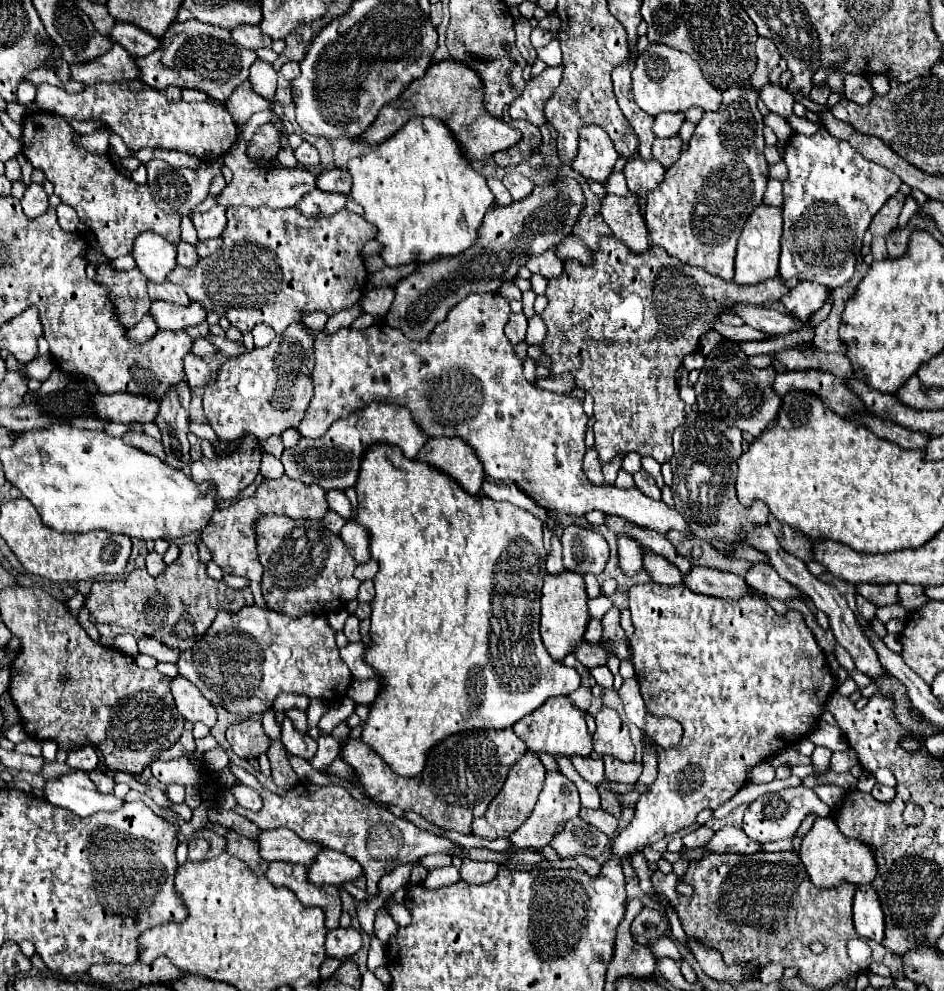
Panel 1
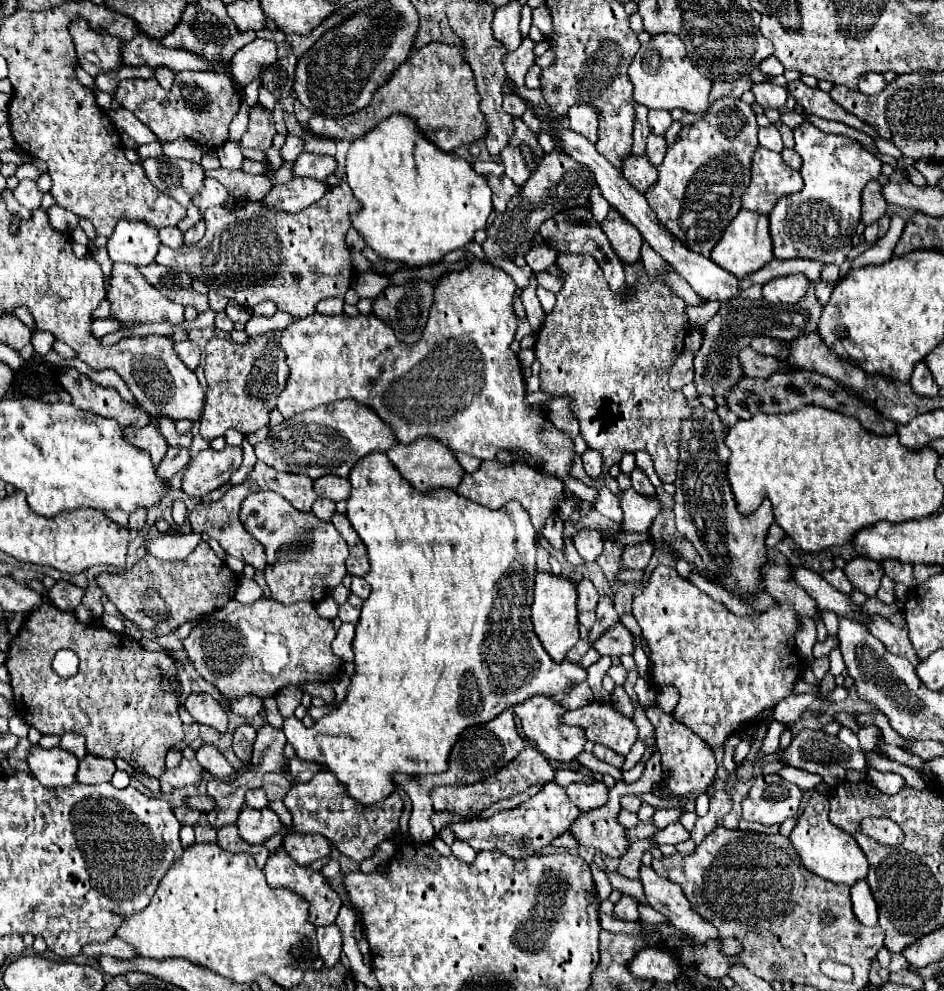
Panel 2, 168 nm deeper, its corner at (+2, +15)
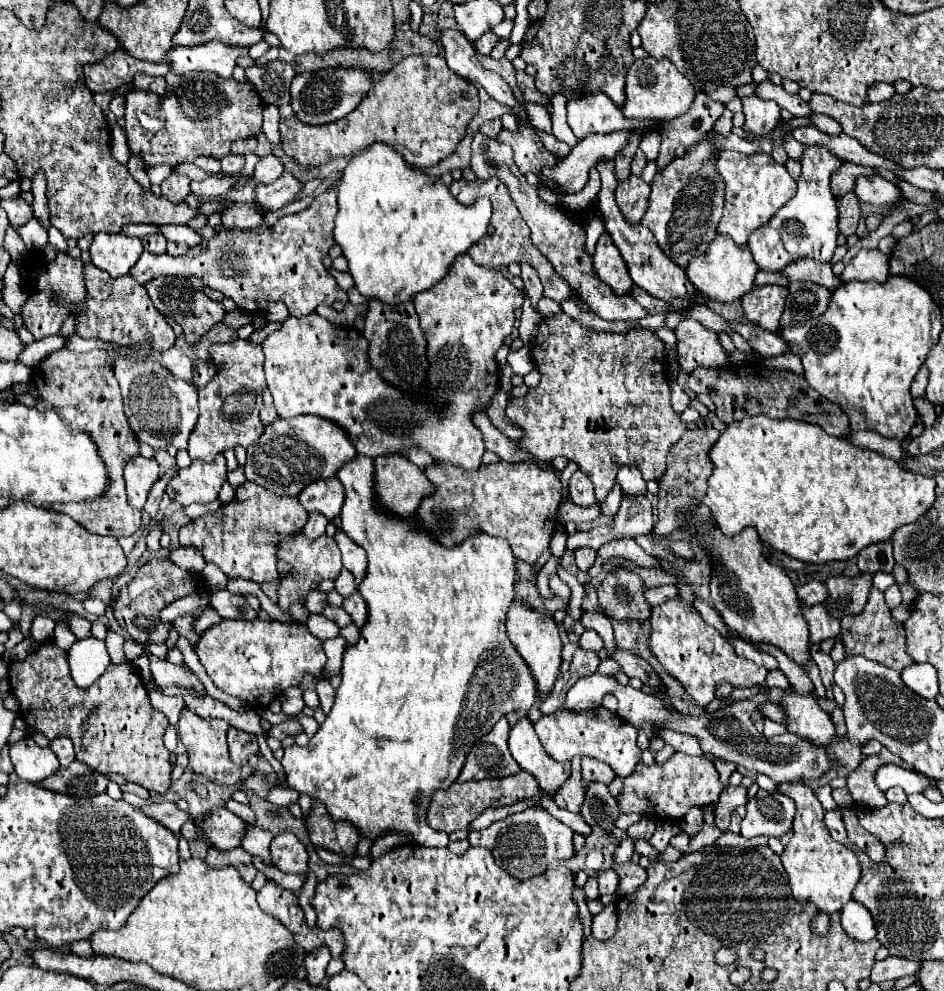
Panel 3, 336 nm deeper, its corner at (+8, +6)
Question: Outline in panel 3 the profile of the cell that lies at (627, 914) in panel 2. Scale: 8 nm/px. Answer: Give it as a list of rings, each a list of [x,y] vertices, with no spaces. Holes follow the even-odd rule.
[[[607,905],[599,915],[593,917],[593,937],[607,941],[615,935],[617,925],[615,925],[615,907]]]

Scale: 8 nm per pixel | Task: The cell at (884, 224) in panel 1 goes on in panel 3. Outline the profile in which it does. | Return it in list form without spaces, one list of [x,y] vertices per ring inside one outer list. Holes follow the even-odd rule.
[[[847,193],[843,197],[837,199],[837,209],[839,209],[839,233],[843,233],[845,237],[853,235],[859,223],[859,201],[853,193]]]

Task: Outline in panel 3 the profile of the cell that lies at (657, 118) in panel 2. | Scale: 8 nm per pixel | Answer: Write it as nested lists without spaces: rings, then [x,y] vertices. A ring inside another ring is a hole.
[[[651,131],[651,133],[647,133],[647,135],[641,139],[641,145],[639,145],[639,147],[643,149],[647,161],[655,161],[657,155],[659,155],[659,145],[661,145],[661,137],[659,137],[655,131]]]

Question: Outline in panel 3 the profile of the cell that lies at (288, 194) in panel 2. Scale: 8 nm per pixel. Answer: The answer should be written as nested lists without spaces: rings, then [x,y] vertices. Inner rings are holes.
[[[235,203],[221,215],[219,227],[223,229],[251,229],[263,225],[263,209],[255,203]]]

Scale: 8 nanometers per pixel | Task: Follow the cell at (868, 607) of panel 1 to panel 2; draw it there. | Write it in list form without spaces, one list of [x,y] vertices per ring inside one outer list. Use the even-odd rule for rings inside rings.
[[[833,568],[831,572],[825,572],[823,574],[823,578],[833,586],[833,588],[837,588],[839,592],[845,592],[845,594],[851,594],[855,588],[853,588],[853,584],[847,580],[847,576],[843,574],[843,570],[841,568]]]

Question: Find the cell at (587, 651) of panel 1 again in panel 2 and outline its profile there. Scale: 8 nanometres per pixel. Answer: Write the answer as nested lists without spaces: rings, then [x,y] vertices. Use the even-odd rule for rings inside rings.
[[[617,624],[617,626],[609,628],[599,640],[595,640],[593,648],[601,656],[633,654],[633,636],[631,636],[631,632],[623,624]]]

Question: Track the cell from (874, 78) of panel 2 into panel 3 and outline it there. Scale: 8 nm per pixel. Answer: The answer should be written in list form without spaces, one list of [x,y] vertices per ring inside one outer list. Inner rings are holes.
[[[875,83],[871,85],[869,89],[869,101],[871,103],[881,103],[881,101],[887,101],[895,95],[895,87],[893,83]]]

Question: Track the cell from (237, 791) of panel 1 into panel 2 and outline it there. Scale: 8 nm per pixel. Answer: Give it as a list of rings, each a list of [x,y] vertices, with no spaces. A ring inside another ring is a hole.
[[[253,788],[245,794],[245,804],[249,808],[265,808],[269,804],[267,796],[265,796],[265,790],[263,788]]]

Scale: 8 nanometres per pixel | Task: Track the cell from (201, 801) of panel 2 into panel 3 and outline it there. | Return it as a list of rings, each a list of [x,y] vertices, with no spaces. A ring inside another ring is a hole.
[[[155,801],[155,803],[149,803],[149,805],[141,805],[139,807],[147,817],[155,819],[157,823],[161,823],[163,827],[167,827],[175,837],[181,837],[179,829],[185,821],[189,821],[189,813],[177,809],[175,803],[169,803],[169,801]]]

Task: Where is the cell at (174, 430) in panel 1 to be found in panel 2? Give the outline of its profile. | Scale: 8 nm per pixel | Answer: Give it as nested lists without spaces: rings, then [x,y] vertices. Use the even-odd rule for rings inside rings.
[[[169,446],[165,458],[161,460],[159,464],[159,470],[161,476],[165,476],[165,480],[169,480],[175,472],[179,472],[183,466],[187,466],[191,460],[189,456],[189,448],[177,448],[177,446]]]

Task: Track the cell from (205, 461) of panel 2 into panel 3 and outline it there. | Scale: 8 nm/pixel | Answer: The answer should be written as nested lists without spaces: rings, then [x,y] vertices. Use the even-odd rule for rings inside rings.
[[[219,455],[215,461],[193,461],[191,467],[179,469],[167,483],[167,495],[179,505],[211,503],[217,499],[221,485],[227,481],[225,457]]]

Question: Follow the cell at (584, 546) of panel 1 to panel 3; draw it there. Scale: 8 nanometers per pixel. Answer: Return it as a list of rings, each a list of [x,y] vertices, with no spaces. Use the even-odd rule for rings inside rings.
[[[581,547],[573,553],[575,553],[575,563],[581,571],[587,571],[595,563],[595,557],[597,557],[597,553],[593,549],[587,549],[587,547]]]

